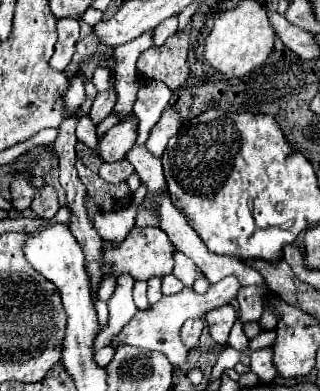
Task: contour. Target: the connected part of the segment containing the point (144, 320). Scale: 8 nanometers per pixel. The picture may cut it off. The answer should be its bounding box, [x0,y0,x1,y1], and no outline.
[111,276,241,366]

